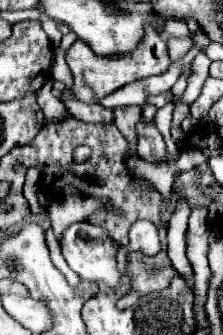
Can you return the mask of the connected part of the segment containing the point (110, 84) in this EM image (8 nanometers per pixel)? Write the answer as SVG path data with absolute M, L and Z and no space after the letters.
M147 26L141 46L135 52L123 56L123 58L101 58L101 56L93 54L87 44L77 40L67 50L67 64L69 64L71 74L73 74L71 96L75 96L77 100L81 100L85 104L91 104L91 102L99 102L101 98L113 94L117 88L125 86L129 82L149 78L149 76L155 76L155 74L163 74L169 68L171 60L169 60L169 54L167 54L165 40L155 30L151 30L151 26Z

